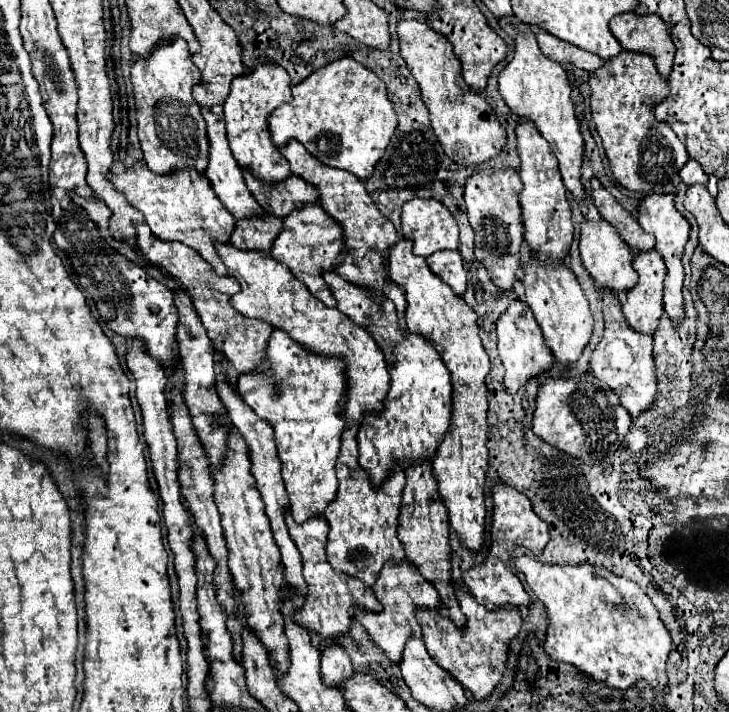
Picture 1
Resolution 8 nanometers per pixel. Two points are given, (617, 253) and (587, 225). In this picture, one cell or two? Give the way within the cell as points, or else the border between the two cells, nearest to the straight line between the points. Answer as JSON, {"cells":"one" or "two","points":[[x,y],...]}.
{"cells":"one","points":[[604,238]]}

